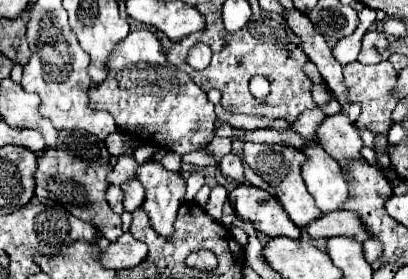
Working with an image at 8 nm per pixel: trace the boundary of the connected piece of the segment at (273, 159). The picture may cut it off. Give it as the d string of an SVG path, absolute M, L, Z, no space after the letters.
M245 143L243 149L243 157L247 161L247 165L251 165L251 169L263 179L267 181L273 189L277 189L279 201L283 205L283 209L289 213L291 221L297 227L305 227L311 221L315 221L321 211L317 209L311 193L305 187L305 181L301 177L301 165L303 165L303 155L301 151L293 149L293 147L285 147L285 145L259 145L259 143Z

